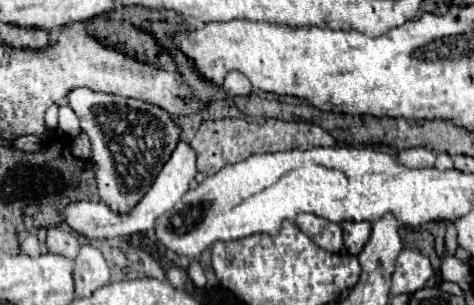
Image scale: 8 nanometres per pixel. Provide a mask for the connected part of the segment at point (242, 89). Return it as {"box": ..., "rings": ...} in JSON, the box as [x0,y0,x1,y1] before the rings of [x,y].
{"box":[222,70,252,96],"rings":[[[236,70],[226,76],[222,88],[224,88],[224,92],[226,92],[228,96],[246,96],[246,94],[252,92],[250,80],[248,80],[242,72],[236,72]]]}

